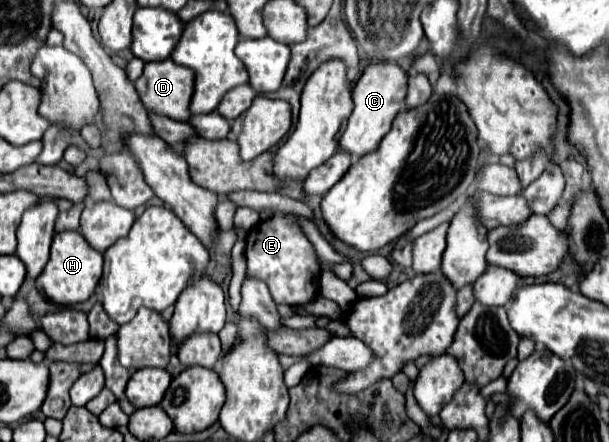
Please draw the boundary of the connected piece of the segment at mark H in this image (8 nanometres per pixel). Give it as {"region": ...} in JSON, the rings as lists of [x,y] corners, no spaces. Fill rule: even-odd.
{"region":[[[62,231],[54,235],[52,241],[52,251],[50,251],[50,261],[46,265],[46,269],[40,273],[36,287],[40,293],[46,293],[46,299],[58,303],[58,305],[72,305],[72,303],[82,303],[86,301],[100,277],[102,277],[102,253],[92,249],[88,245],[88,241],[82,237],[82,233],[78,231]]]}

